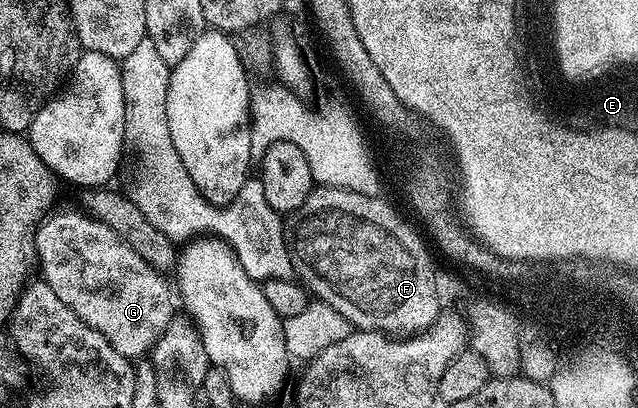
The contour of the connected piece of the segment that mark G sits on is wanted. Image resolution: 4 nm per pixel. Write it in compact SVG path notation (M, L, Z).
M66 209L63 213L51 212L35 229L34 248L37 264L42 264L41 280L46 281L48 287L56 291L56 296L72 307L72 311L76 311L76 315L80 315L88 327L100 331L100 335L104 335L104 339L108 339L108 343L112 343L120 355L131 359L145 358L168 327L169 321L176 316L175 290L171 282L169 285L163 274L144 263L144 259L140 259L140 255L136 255L136 251L132 251L132 247L128 247L128 243L124 243L116 231L112 231L112 227L89 212L81 212L77 213L74 209Z

